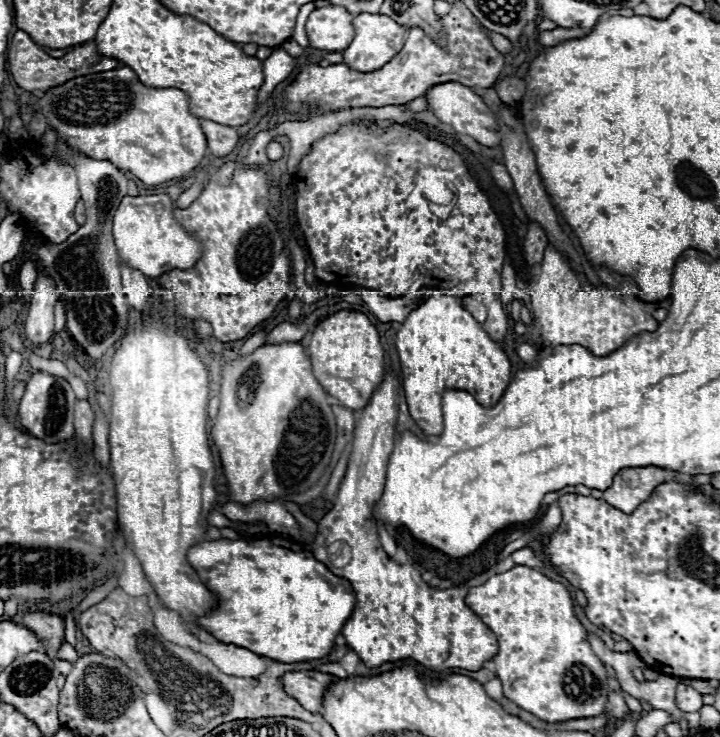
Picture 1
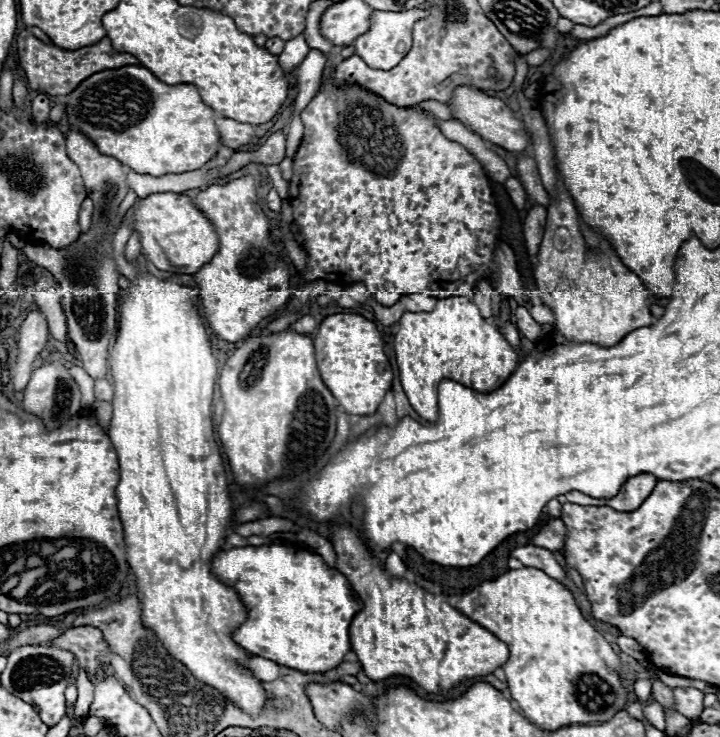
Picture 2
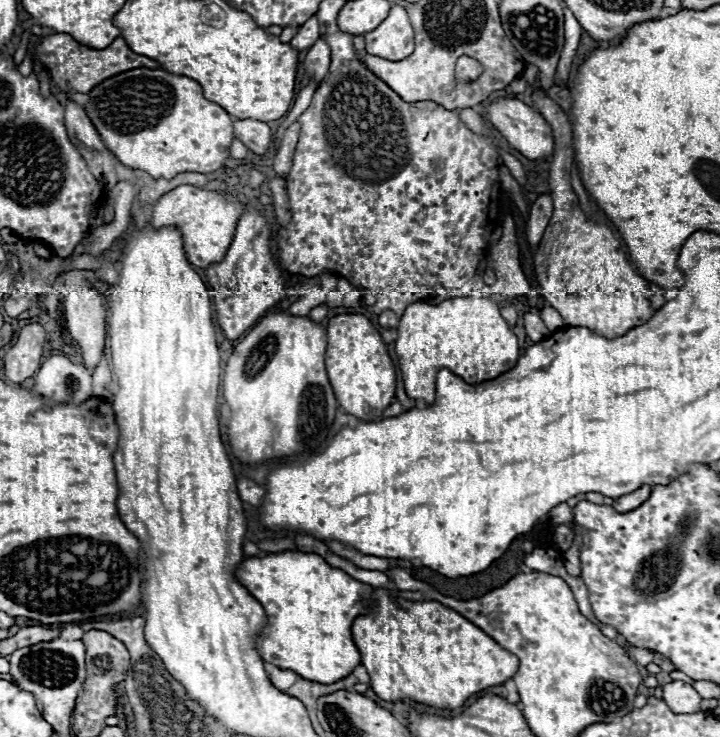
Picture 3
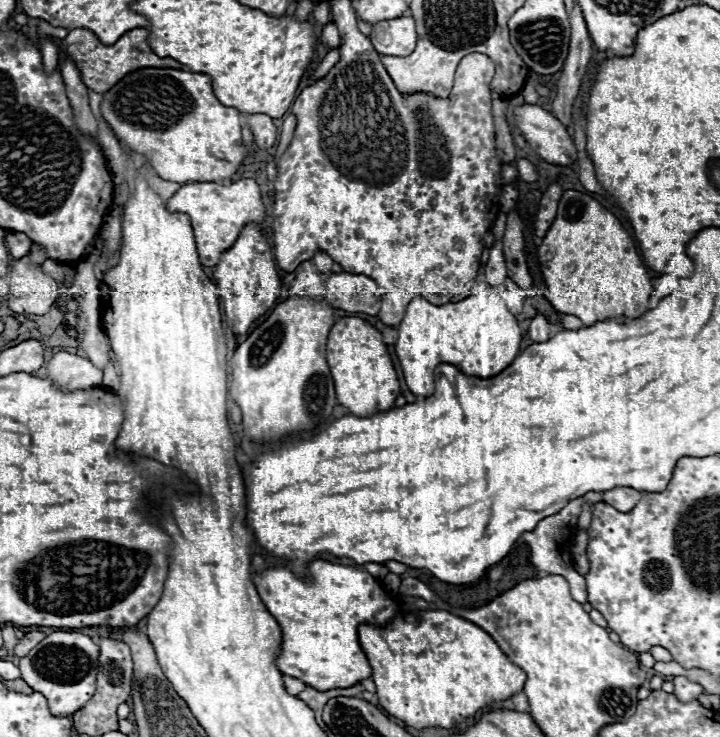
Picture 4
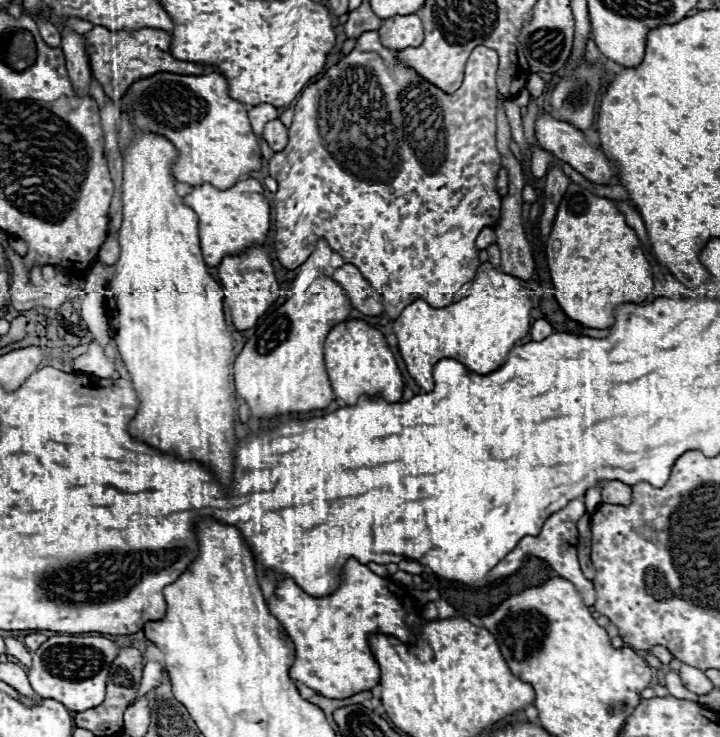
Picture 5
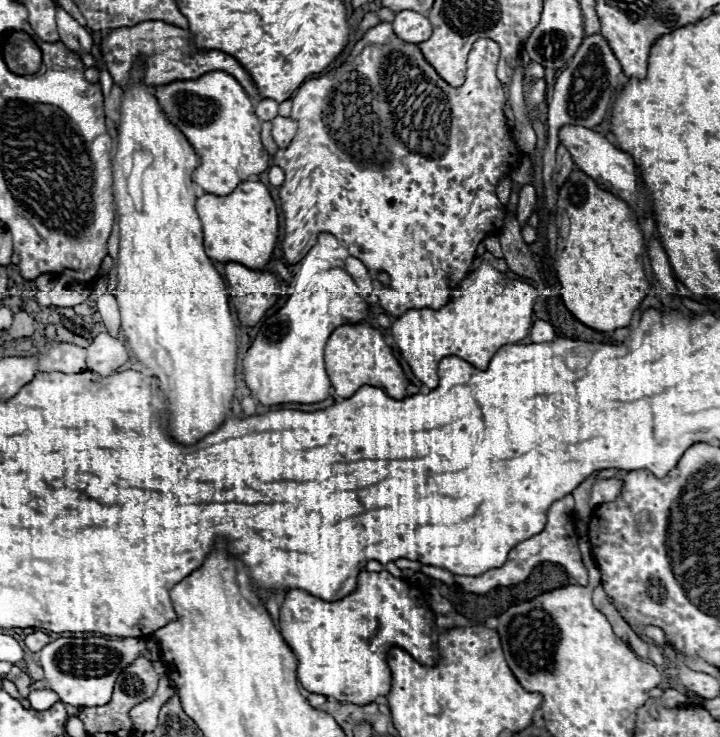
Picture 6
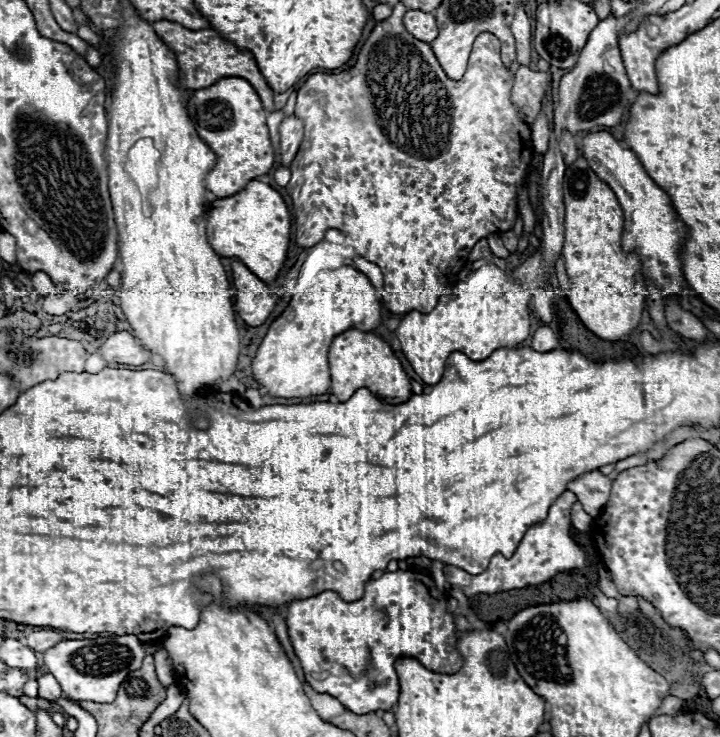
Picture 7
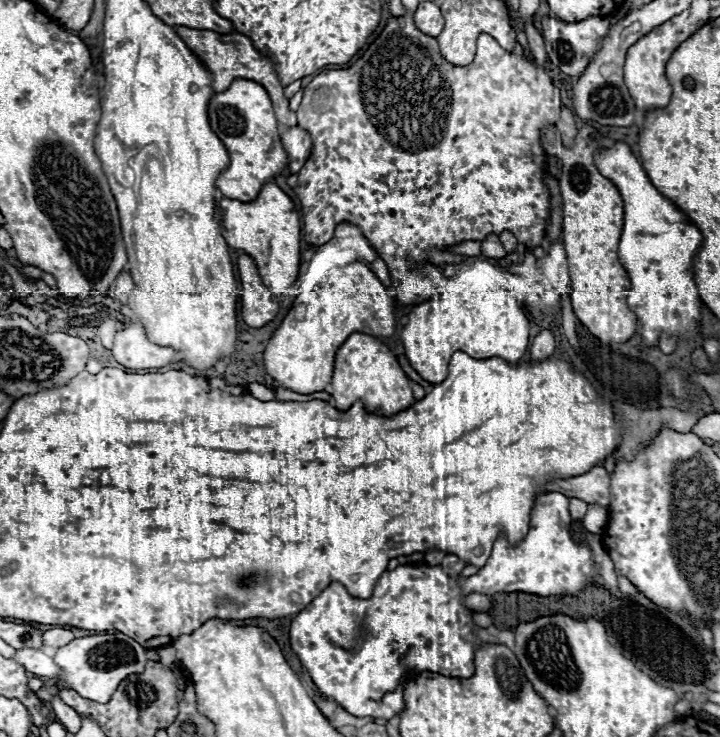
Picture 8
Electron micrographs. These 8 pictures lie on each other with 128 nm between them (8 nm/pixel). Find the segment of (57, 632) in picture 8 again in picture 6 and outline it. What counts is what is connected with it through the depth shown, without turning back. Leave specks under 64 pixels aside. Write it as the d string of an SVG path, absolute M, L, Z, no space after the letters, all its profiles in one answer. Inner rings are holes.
M44 632L28 634L28 636L26 636L26 640L24 640L24 644L26 644L26 648L28 648L30 652L40 652L48 642L50 642L50 636L48 636L48 634L44 634Z

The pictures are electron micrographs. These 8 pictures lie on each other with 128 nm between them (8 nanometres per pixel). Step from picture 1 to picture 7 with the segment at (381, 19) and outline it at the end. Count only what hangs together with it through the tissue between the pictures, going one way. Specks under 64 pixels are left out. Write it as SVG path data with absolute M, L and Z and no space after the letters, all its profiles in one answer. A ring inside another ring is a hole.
M408 10L404 16L404 26L406 30L418 38L418 40L434 40L438 36L438 24L432 12L422 12L422 10Z

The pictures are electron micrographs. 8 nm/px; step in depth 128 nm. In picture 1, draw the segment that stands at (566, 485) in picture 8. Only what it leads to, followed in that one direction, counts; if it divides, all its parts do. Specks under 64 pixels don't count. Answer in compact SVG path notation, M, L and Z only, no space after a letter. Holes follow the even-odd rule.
M656 466L646 468L624 468L614 476L614 484L604 490L602 500L612 504L614 508L630 514L634 508L638 508L658 484L678 480L678 482L690 482L692 476L676 474L670 470L662 470Z

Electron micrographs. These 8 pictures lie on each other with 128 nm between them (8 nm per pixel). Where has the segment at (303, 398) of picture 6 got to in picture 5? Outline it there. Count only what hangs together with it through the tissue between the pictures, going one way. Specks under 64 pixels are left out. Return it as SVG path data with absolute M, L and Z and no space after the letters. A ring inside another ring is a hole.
M322 276L266 316L234 362L236 392L246 400L252 416L272 418L286 412L322 410L334 400L324 368L324 340L332 326L350 316L350 310L344 290L332 278Z

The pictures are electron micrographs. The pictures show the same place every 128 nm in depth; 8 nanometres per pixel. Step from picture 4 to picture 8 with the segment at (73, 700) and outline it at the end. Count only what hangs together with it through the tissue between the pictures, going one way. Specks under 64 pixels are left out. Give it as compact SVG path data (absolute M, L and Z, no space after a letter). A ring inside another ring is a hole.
M120 632L102 634L102 636L84 636L84 638L74 638L70 644L62 646L56 652L54 662L62 666L64 670L62 682L66 682L68 688L76 690L82 698L94 702L106 702L114 694L114 688L118 688L118 684L126 676L144 670L146 648Z

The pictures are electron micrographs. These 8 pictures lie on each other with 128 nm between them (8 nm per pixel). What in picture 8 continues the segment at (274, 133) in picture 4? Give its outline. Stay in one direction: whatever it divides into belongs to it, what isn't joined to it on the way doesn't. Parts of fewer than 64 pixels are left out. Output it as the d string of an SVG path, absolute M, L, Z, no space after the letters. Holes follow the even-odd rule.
M288 128L282 132L282 144L284 150L288 154L288 168L292 174L298 174L302 170L302 166L306 164L306 160L312 154L312 138L306 130L302 128Z

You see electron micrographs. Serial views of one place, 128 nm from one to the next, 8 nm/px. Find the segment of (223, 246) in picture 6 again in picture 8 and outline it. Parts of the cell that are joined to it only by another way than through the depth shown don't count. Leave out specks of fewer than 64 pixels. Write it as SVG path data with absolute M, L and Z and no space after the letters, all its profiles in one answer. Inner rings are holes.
M266 184L254 202L222 198L218 206L224 214L222 226L226 232L222 236L226 236L230 248L244 250L254 258L264 286L274 294L292 288L300 270L300 216L294 202L276 184Z

